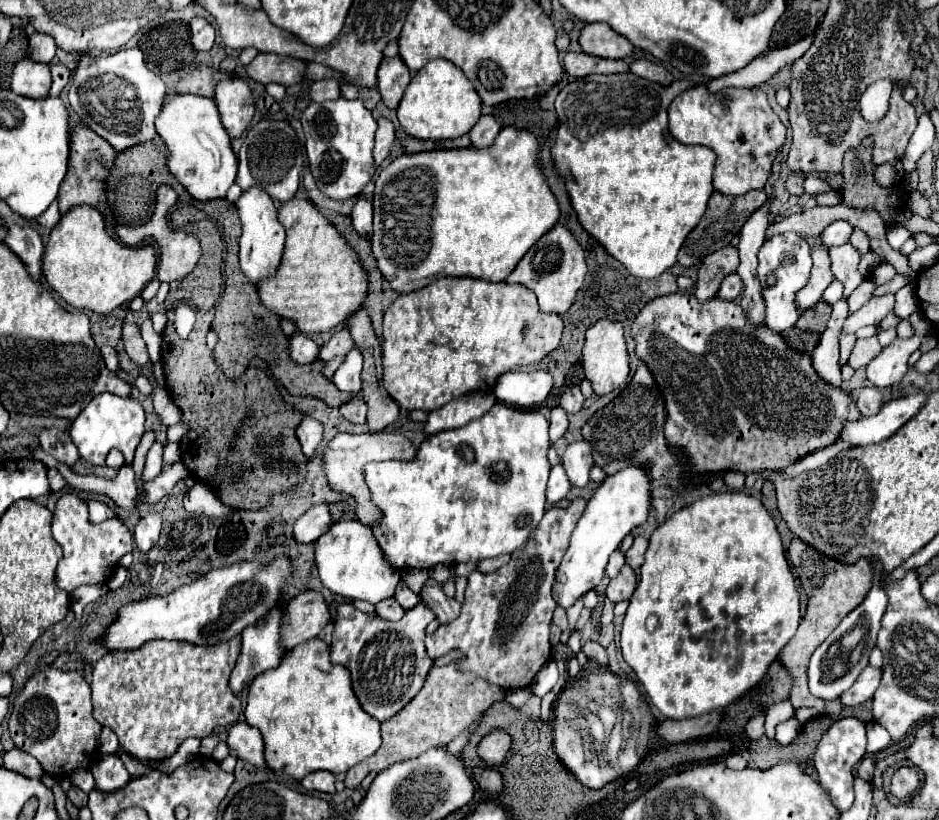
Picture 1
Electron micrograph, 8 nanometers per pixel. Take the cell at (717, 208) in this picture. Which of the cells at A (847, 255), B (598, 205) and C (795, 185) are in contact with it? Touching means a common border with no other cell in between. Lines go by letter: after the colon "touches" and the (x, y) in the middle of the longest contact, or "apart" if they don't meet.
A: apart
B: touches (695, 225)
C: apart

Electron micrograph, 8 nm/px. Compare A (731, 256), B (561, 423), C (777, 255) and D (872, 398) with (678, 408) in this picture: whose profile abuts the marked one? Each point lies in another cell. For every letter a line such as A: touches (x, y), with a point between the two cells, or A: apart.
A: touches (703, 300)
B: apart
C: touches (772, 330)
D: touches (858, 408)

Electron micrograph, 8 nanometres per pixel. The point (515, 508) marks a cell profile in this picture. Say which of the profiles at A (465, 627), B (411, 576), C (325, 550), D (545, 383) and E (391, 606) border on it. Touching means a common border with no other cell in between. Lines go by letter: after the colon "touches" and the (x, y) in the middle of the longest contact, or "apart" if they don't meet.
A: touches (531, 532)
B: touches (414, 568)
C: touches (382, 551)
D: touches (516, 406)
E: apart

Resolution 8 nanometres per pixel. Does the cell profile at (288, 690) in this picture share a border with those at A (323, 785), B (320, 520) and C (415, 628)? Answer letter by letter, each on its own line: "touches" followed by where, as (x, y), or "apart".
A: touches (317, 770)
B: apart
C: touches (351, 686)

